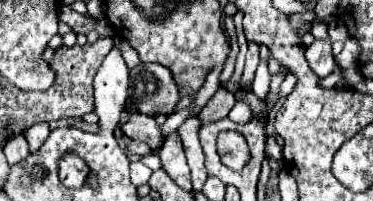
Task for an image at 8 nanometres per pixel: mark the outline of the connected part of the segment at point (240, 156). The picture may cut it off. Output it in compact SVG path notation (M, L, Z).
M233 130L219 134L217 150L219 150L223 164L233 170L241 170L245 166L245 162L249 160L249 148L247 148L245 138Z

